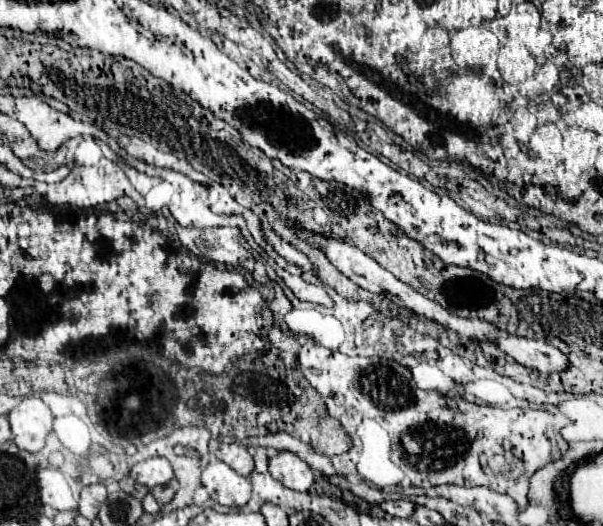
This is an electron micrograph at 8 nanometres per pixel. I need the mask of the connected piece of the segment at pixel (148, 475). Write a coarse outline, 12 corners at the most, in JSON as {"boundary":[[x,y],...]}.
{"boundary":[[151,457],[131,469],[131,477],[147,487],[173,479],[167,459]]}

